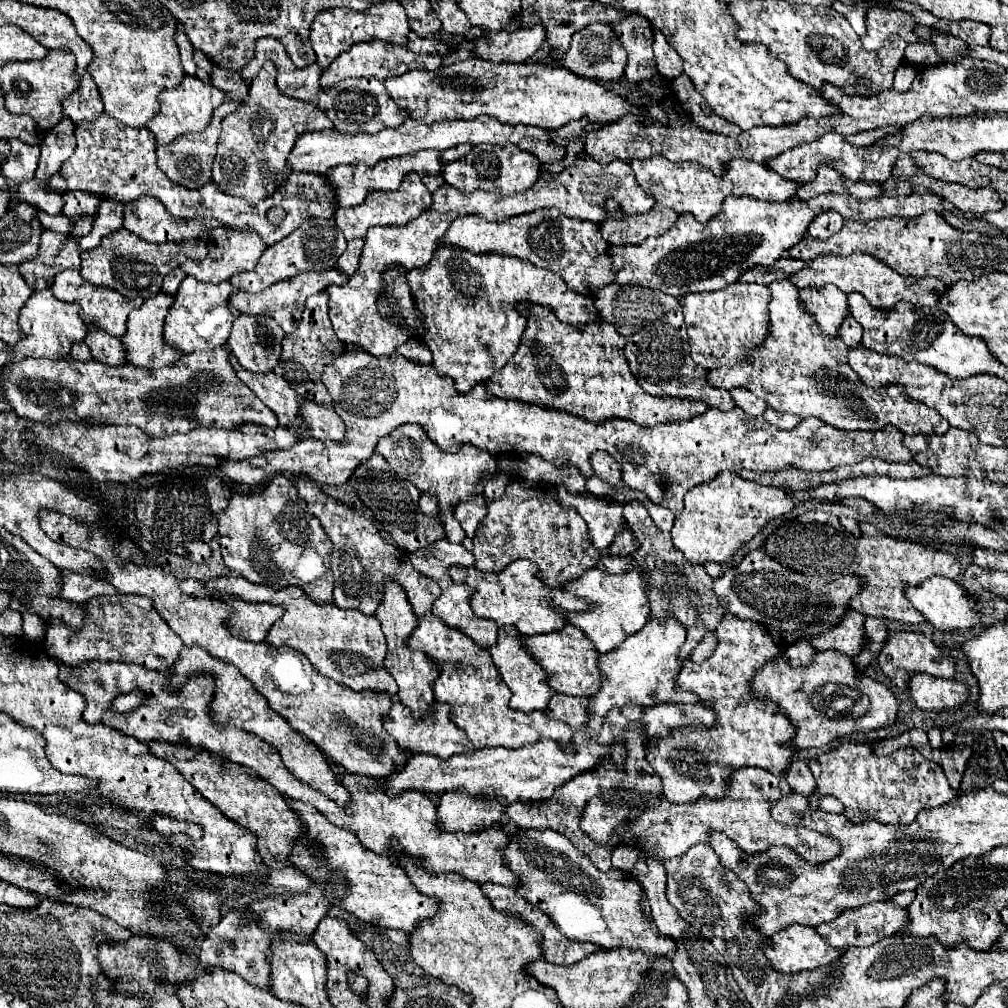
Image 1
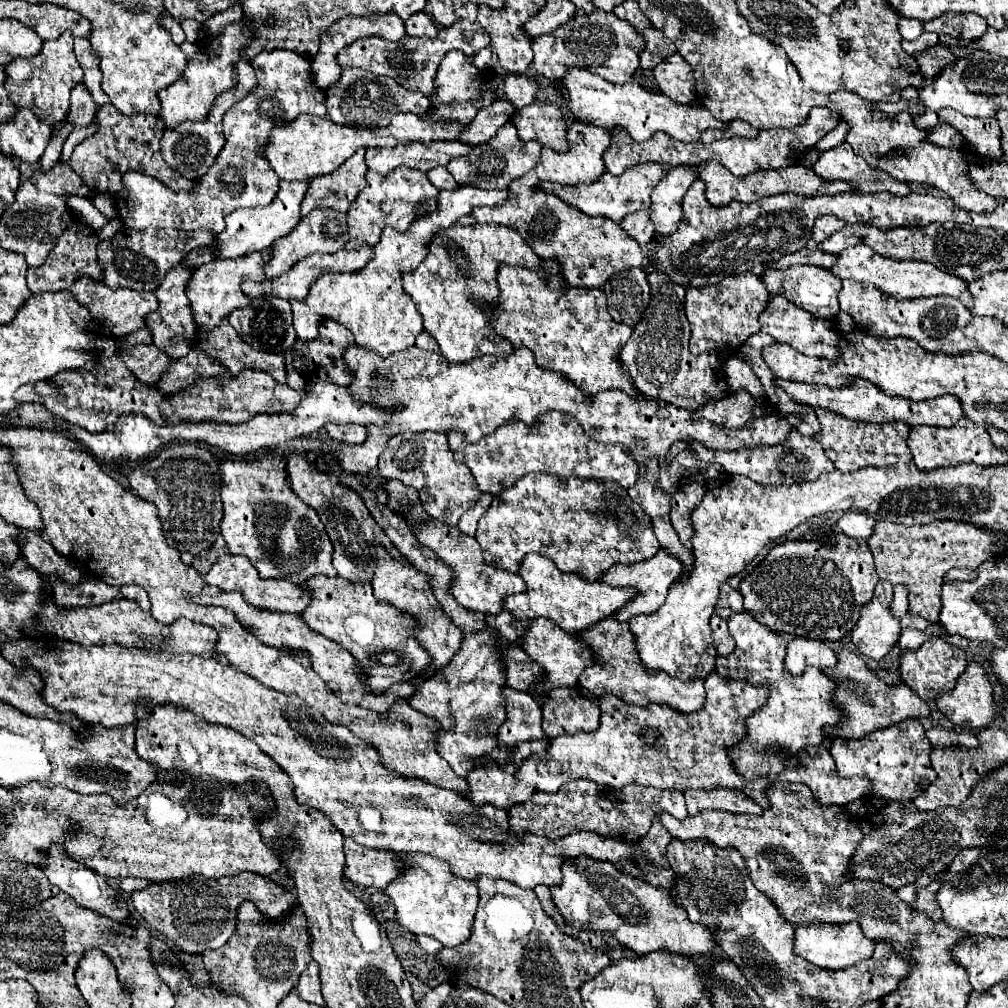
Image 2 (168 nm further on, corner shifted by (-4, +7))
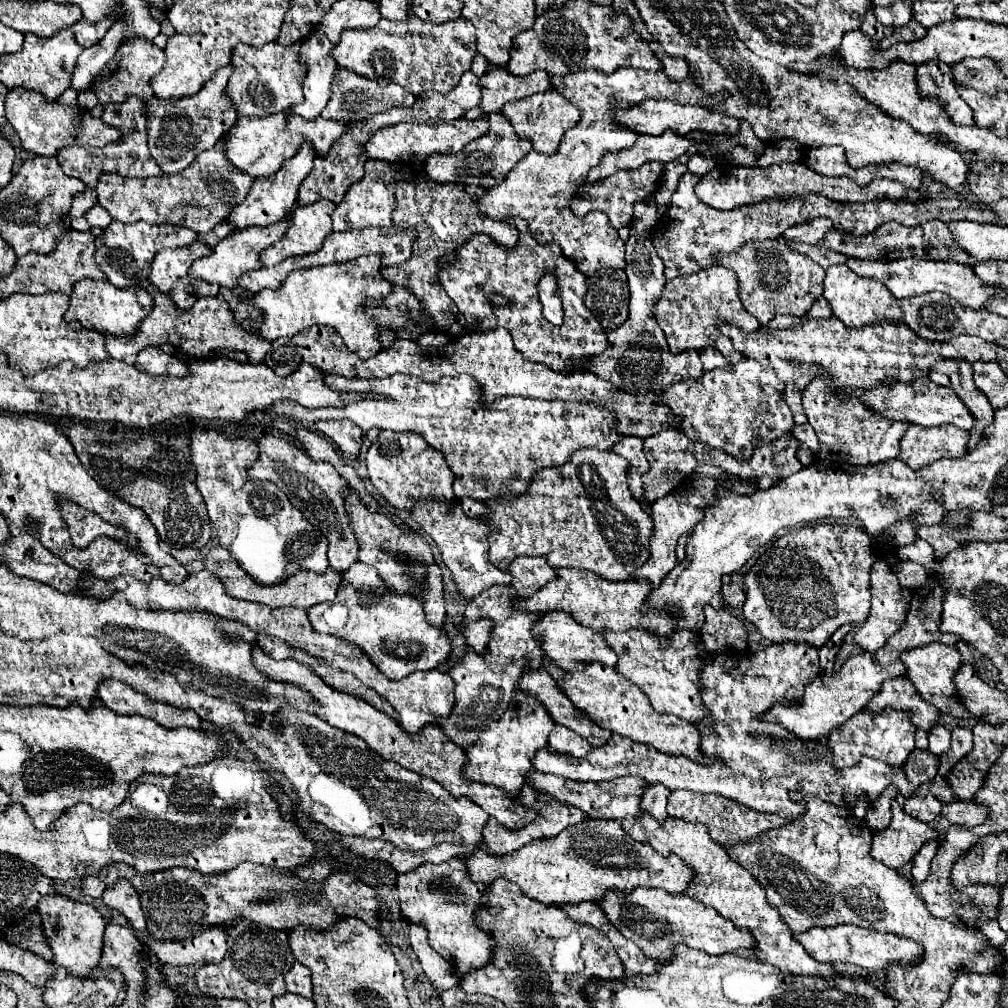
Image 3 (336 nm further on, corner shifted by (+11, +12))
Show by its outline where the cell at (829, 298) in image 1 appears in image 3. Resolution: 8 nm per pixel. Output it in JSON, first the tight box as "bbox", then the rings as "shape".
{"bbox":[721,241,825,325],"shape":[[[757,241],[745,245],[745,249],[739,249],[739,253],[731,253],[721,257],[721,265],[735,271],[739,277],[739,291],[741,291],[741,301],[745,309],[759,319],[761,325],[767,325],[775,315],[805,315],[811,305],[823,295],[823,279],[825,279],[825,269],[809,257],[801,253],[793,253],[791,249],[785,249],[785,243],[777,241]]]}

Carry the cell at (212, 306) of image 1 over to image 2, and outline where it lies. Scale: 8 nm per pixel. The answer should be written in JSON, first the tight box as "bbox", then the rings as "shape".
{"bbox":[188,246,272,328],"shape":[[[272,246],[268,250],[264,250],[264,254],[246,254],[244,258],[236,258],[236,260],[212,260],[212,262],[196,268],[190,278],[190,286],[188,286],[188,298],[190,298],[190,306],[194,312],[196,324],[214,328],[232,310],[248,306],[250,298],[240,290],[240,284],[242,284],[242,280],[247,279],[264,282],[267,279],[264,264],[270,258],[272,258]]]}

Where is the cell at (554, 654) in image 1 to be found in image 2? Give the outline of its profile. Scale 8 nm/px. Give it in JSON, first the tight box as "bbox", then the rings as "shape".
{"bbox":[580,618,706,714],"shape":[[[606,618],[598,622],[596,626],[592,626],[592,630],[580,632],[580,638],[584,638],[594,648],[596,654],[600,654],[600,660],[596,662],[596,666],[590,666],[584,670],[584,674],[580,674],[580,686],[596,694],[598,698],[612,692],[624,702],[630,702],[636,706],[662,704],[662,706],[676,708],[676,712],[682,712],[682,714],[692,714],[702,708],[706,700],[704,680],[692,678],[690,682],[682,682],[664,672],[652,674],[650,670],[644,670],[644,666],[640,666],[640,658],[636,658],[636,644],[632,642],[632,632],[628,630],[628,622]]]}

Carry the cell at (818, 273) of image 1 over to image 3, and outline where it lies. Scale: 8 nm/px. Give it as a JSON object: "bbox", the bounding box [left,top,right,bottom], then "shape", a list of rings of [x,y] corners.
{"bbox":[847,257,1005,309],"shape":[[[847,257],[847,267],[861,277],[871,277],[881,281],[897,299],[941,291],[945,295],[955,297],[965,307],[981,309],[989,297],[993,295],[1005,297],[1005,293],[1001,293],[999,289],[989,289],[987,285],[981,285],[981,281],[977,281],[977,277],[973,275],[971,265],[961,265],[957,261],[929,261],[929,259],[917,259],[917,257],[893,259],[893,261],[867,261],[857,257]]]}

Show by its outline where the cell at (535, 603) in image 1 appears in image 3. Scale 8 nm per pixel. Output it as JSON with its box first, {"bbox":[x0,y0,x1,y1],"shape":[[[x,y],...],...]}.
{"bbox":[513,567,675,633],"shape":[[[555,567],[555,577],[543,585],[533,597],[513,599],[513,609],[545,613],[545,611],[563,611],[569,613],[579,625],[589,627],[593,631],[625,631],[629,627],[649,629],[657,633],[671,633],[675,629],[675,619],[665,611],[655,611],[643,605],[649,595],[651,585],[645,579],[629,579],[629,581],[605,581],[591,571],[585,569],[563,569]]]}

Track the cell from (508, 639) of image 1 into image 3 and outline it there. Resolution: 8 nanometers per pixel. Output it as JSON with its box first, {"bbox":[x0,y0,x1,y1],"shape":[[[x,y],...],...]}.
{"bbox":[533,613,617,671],"shape":[[[543,613],[533,627],[533,635],[539,641],[541,651],[547,655],[547,659],[563,671],[583,671],[591,661],[601,661],[609,667],[615,667],[617,663],[617,655],[613,653],[613,649],[609,649],[609,645],[605,645],[603,637],[591,629],[577,625],[567,613]]]}

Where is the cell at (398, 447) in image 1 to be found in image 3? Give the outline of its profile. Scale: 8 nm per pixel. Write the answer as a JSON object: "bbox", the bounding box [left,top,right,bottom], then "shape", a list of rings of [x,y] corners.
{"bbox":[367,431,455,511],"shape":[[[381,431],[377,441],[367,451],[367,471],[369,471],[369,479],[375,485],[375,489],[395,509],[411,511],[411,507],[421,499],[429,499],[429,501],[435,501],[435,503],[447,503],[447,501],[455,499],[455,493],[453,493],[453,477],[455,475],[453,475],[451,467],[445,463],[445,459],[441,457],[441,453],[437,449],[427,445],[427,441],[423,439],[421,433],[413,433],[413,431],[407,431],[407,433]]]}

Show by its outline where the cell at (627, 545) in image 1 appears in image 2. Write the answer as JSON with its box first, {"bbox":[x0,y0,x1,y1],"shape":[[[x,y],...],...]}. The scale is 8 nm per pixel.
{"bbox":[476,474,662,582],"shape":[[[524,474],[524,478],[520,478],[520,482],[516,482],[512,488],[504,490],[500,496],[496,496],[488,508],[488,512],[480,518],[478,522],[478,530],[476,530],[476,540],[484,552],[484,560],[492,566],[498,566],[502,570],[508,570],[508,572],[518,572],[520,568],[520,562],[524,560],[526,554],[530,552],[536,552],[536,554],[542,554],[542,556],[548,556],[554,560],[554,564],[562,570],[562,572],[576,572],[576,574],[582,574],[588,582],[596,582],[602,578],[602,574],[614,566],[614,564],[634,564],[634,562],[642,562],[642,560],[648,560],[652,558],[662,546],[660,542],[656,540],[656,536],[652,534],[652,520],[644,514],[642,506],[638,502],[632,502],[632,498],[628,498],[628,492],[618,484],[618,482],[596,482],[594,478],[592,480],[580,480],[580,478],[556,478],[552,474]]]}

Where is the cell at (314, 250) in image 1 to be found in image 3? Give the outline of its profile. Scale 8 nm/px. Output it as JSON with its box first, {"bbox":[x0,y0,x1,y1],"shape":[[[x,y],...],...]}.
{"bbox":[261,199,335,267],"shape":[[[319,199],[309,207],[297,207],[291,211],[291,221],[285,235],[261,253],[261,265],[273,267],[287,257],[315,253],[321,249],[323,239],[331,233],[331,213],[335,203]]]}

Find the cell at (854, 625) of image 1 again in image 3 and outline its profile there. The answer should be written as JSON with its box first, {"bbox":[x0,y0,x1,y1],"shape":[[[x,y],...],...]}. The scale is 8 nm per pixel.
{"bbox":[855,561,907,651],"shape":[[[875,561],[873,569],[871,569],[871,583],[869,583],[869,593],[871,593],[871,611],[869,617],[861,623],[859,631],[855,633],[855,643],[863,649],[863,651],[877,651],[885,645],[885,641],[899,629],[899,625],[905,621],[907,615],[907,607],[901,601],[901,585],[897,581],[897,575],[891,571],[889,563],[885,561]]]}

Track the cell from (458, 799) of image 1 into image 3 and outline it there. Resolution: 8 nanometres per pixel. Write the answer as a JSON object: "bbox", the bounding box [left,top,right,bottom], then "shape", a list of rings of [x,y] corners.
{"bbox":[463,693,555,795],"shape":[[[517,693],[505,711],[505,715],[481,737],[473,747],[469,747],[467,753],[467,765],[463,771],[463,777],[467,781],[479,781],[479,783],[491,783],[499,789],[505,789],[507,793],[517,795],[521,787],[525,785],[525,777],[529,773],[529,761],[533,759],[533,753],[537,749],[547,747],[547,737],[553,729],[555,721],[549,717],[547,709],[527,693]]]}

